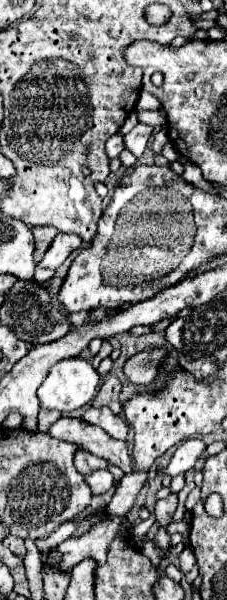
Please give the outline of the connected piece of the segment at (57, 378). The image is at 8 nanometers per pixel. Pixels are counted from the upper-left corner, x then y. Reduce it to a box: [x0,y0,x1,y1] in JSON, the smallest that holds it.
[38,358,100,412]

